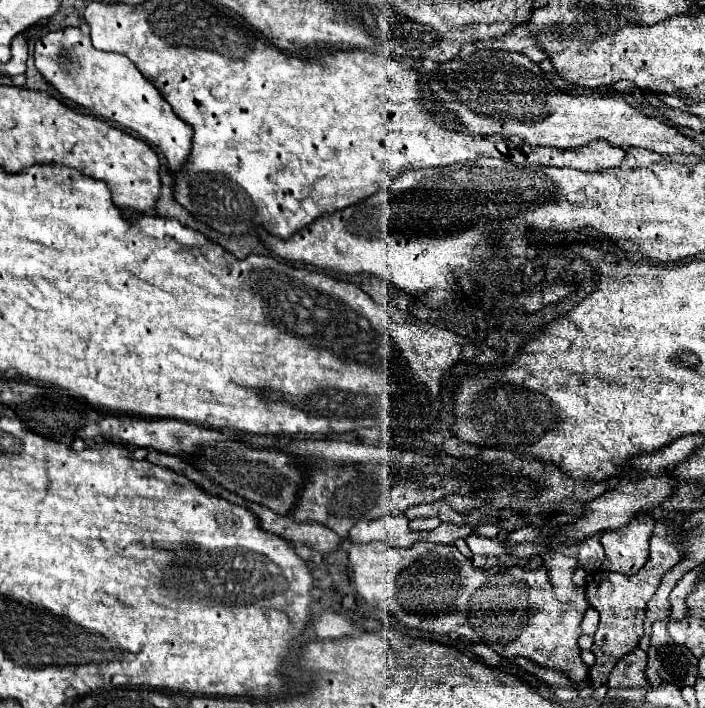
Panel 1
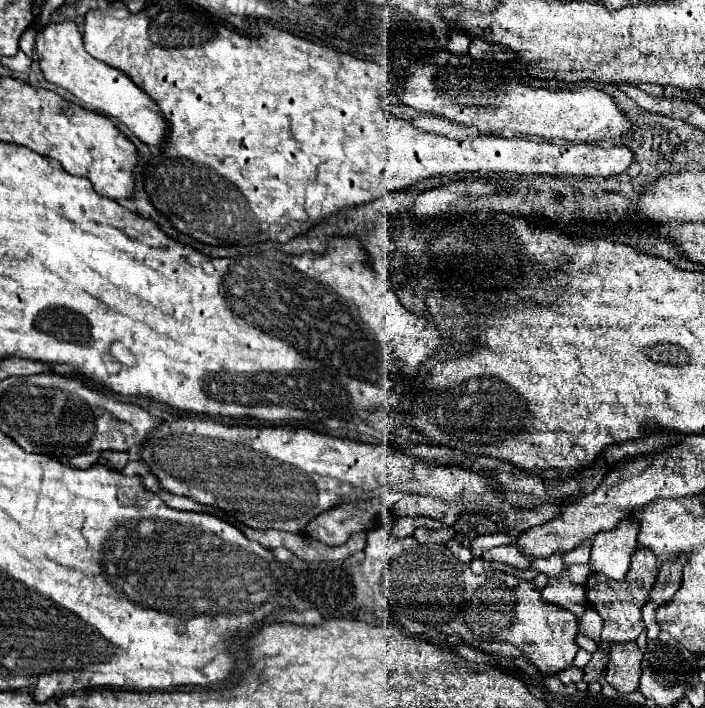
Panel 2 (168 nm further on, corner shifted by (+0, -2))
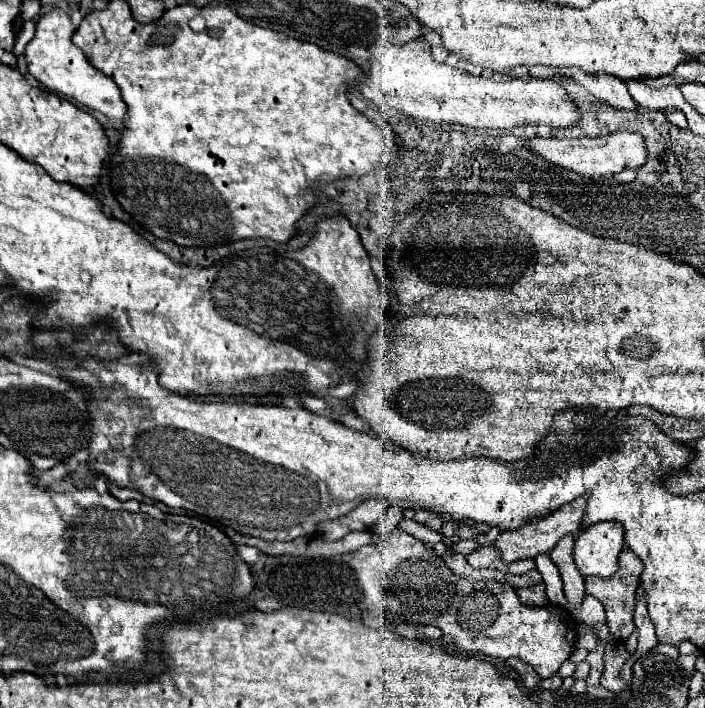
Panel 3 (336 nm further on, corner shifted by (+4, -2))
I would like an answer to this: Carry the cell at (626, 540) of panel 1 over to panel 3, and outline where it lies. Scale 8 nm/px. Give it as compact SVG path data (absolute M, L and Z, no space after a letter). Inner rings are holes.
M598 522L588 526L574 544L574 562L582 576L612 578L618 570L618 554L624 548L624 526Z

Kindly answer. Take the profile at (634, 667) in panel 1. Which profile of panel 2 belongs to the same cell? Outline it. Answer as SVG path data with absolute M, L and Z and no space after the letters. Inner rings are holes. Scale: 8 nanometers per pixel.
M612 642L606 682L618 692L634 692L640 682L642 650L636 642Z

